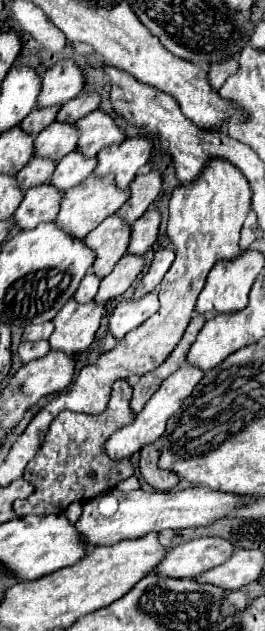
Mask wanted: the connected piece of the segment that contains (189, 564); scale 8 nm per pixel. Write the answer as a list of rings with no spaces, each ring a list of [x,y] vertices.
[[[196,538],[168,552],[156,574],[172,578],[196,578],[214,566],[224,564],[236,546],[226,538]]]

